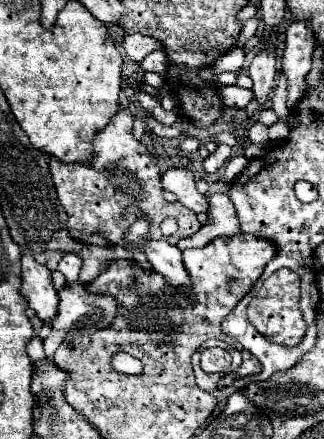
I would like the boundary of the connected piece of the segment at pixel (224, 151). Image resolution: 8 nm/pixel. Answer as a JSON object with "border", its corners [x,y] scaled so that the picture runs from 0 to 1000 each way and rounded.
{"border":[[[673,328],[673,337],[630,364],[630,392],[642,392],[642,396],[673,392],[698,374],[710,351],[716,351],[716,337],[704,328]]]}

